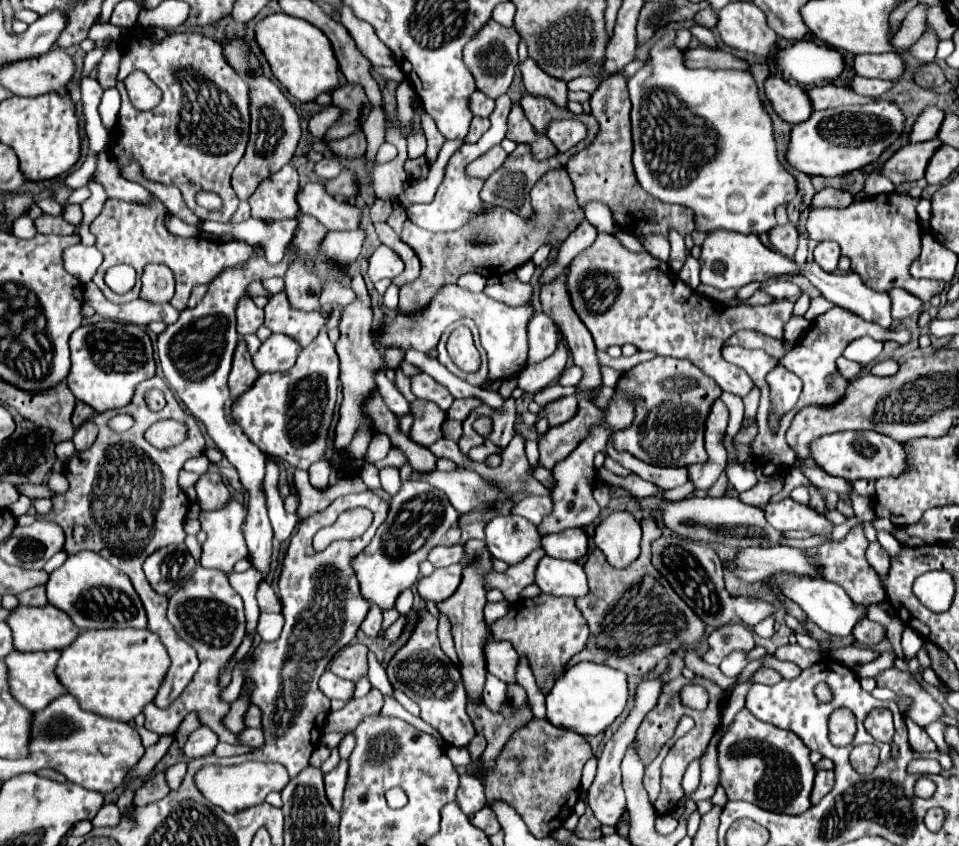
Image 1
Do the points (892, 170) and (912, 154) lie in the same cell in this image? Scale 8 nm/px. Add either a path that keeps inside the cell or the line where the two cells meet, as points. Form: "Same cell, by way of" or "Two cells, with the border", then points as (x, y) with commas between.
Same cell, by way of (899, 157)

